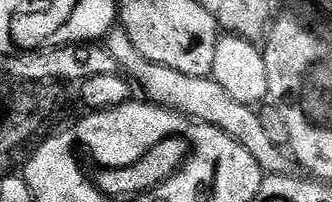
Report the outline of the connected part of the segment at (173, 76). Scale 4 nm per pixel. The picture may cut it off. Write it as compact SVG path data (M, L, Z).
M121 24L111 27L105 39L105 45L109 56L117 60L120 71L127 75L137 86L144 90L146 101L163 106L167 110L174 110L176 114L184 114L186 118L192 118L195 122L213 124L213 128L221 128L225 136L233 136L253 160L257 160L264 172L268 175L288 173L287 158L284 151L273 140L269 140L269 135L265 133L265 128L261 128L259 123L259 111L254 106L240 104L230 92L225 92L221 84L213 77L202 78L201 76L185 76L185 72L177 72L177 68L165 68L156 62L145 60L133 48L129 40L129 32Z

